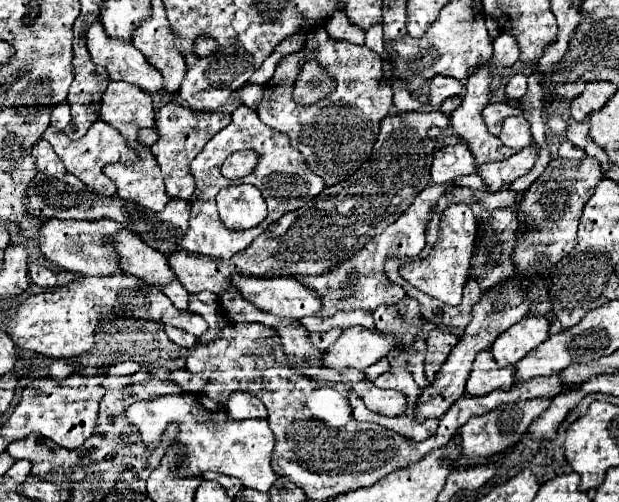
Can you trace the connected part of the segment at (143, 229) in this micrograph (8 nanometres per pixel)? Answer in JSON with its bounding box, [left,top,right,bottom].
[26,139,190,255]

